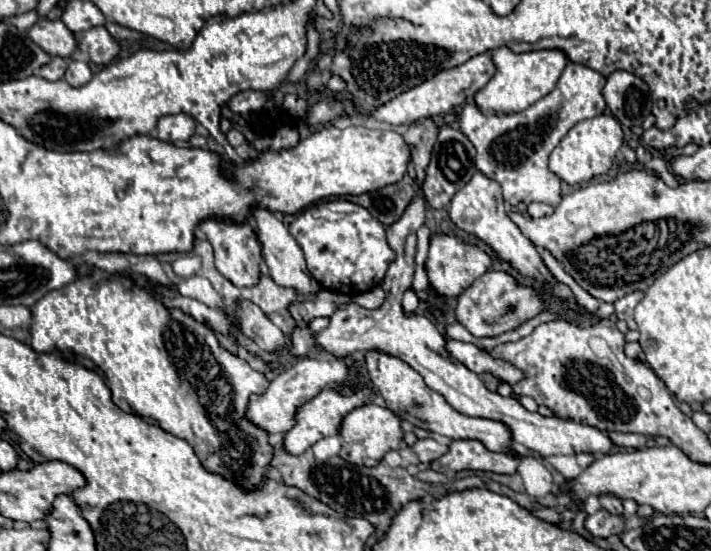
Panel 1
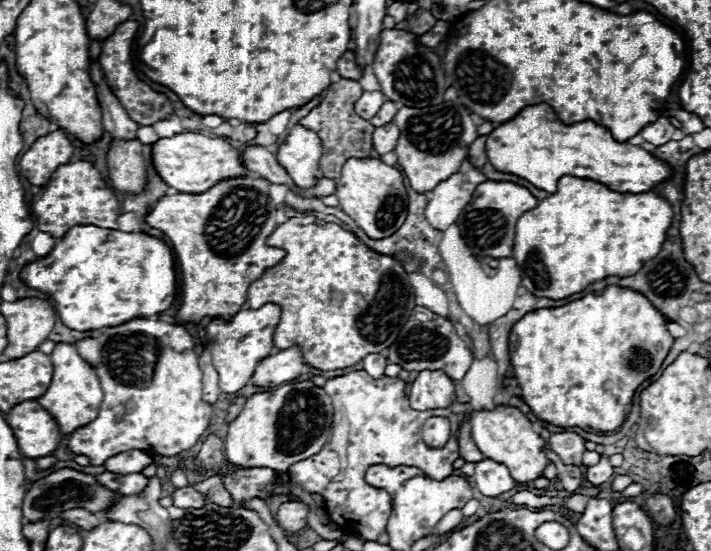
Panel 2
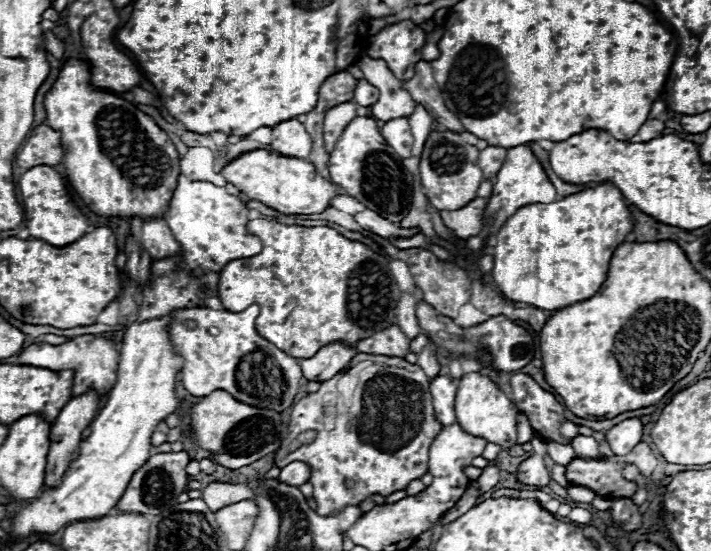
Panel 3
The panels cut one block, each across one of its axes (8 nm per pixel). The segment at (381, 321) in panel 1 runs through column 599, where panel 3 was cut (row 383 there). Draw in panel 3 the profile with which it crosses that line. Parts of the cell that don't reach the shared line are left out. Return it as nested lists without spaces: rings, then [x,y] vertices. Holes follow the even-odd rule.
[[[436,376],[430,380],[430,394],[434,404],[436,418],[448,426],[456,422],[454,414],[454,396],[456,396],[456,382],[448,376]]]

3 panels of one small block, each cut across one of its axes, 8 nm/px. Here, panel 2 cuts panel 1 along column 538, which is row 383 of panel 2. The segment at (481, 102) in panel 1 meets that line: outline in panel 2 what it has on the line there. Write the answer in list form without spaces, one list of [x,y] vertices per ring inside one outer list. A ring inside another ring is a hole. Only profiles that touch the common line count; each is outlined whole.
[[[56,344],[50,358],[54,364],[54,376],[46,394],[40,396],[36,402],[52,414],[52,418],[60,426],[62,436],[68,436],[76,432],[80,426],[86,426],[96,418],[98,406],[102,402],[102,388],[100,388],[98,376],[94,374],[94,368],[78,356],[78,352],[74,350],[74,344]]]

